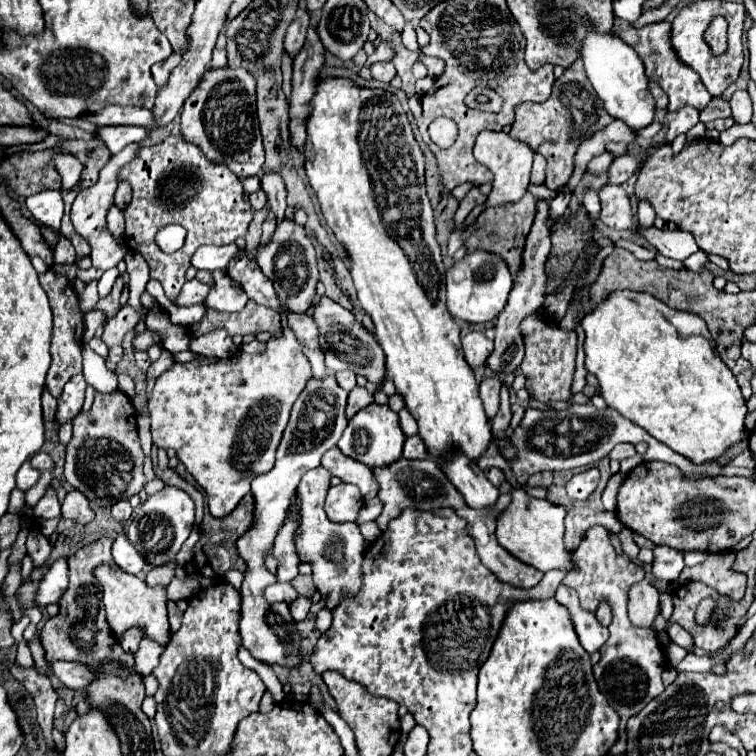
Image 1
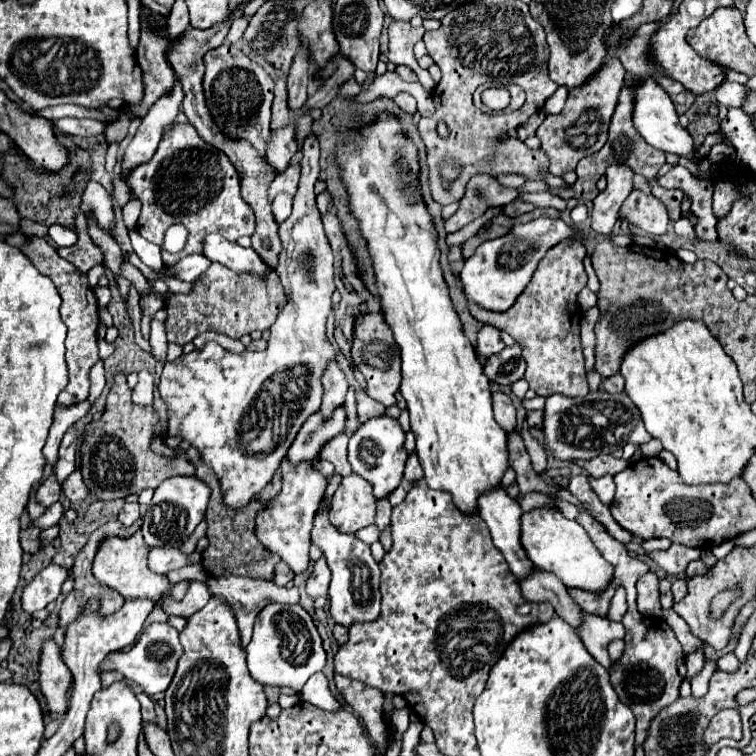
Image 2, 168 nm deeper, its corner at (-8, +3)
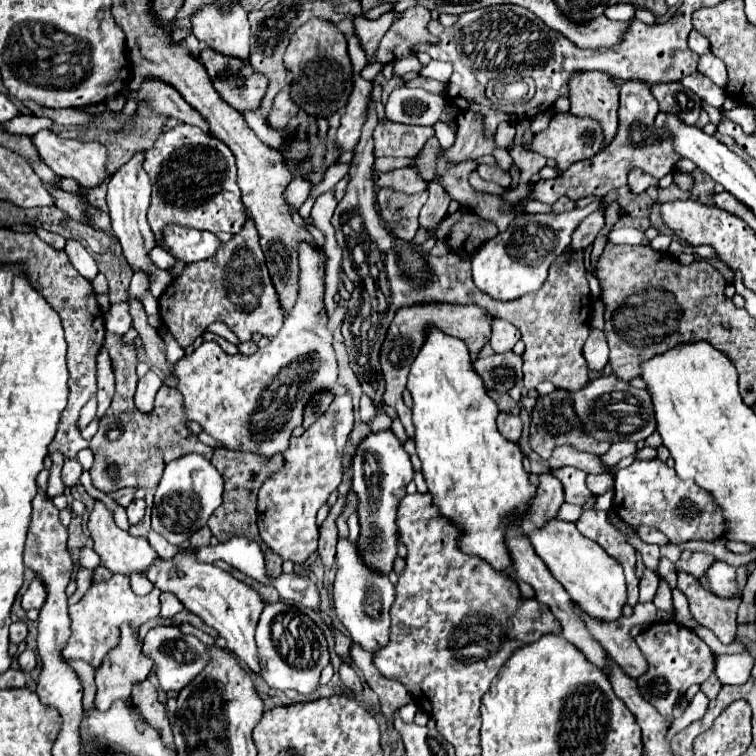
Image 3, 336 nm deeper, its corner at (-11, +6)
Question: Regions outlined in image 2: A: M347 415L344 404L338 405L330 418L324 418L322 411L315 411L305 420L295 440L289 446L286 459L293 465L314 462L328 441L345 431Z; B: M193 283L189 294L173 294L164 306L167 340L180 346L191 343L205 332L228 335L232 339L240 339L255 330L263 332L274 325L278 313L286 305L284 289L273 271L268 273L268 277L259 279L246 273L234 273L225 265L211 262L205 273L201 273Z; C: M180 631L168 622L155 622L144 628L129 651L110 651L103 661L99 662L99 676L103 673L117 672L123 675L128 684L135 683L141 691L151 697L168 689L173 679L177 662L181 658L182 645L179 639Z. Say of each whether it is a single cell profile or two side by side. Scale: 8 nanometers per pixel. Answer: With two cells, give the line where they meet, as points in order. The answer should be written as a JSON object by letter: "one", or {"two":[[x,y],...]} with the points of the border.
{"A":"one","B":"one","C":"one"}

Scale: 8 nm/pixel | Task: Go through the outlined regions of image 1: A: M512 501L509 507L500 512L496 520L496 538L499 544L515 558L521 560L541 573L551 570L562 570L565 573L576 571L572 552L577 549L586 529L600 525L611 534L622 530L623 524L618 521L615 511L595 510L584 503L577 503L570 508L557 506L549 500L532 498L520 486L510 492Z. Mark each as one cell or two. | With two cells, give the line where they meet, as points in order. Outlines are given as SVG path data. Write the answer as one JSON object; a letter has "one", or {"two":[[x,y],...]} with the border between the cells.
{"A":{"two":[[569,508],[563,519],[565,527],[563,542],[571,553]]}}

